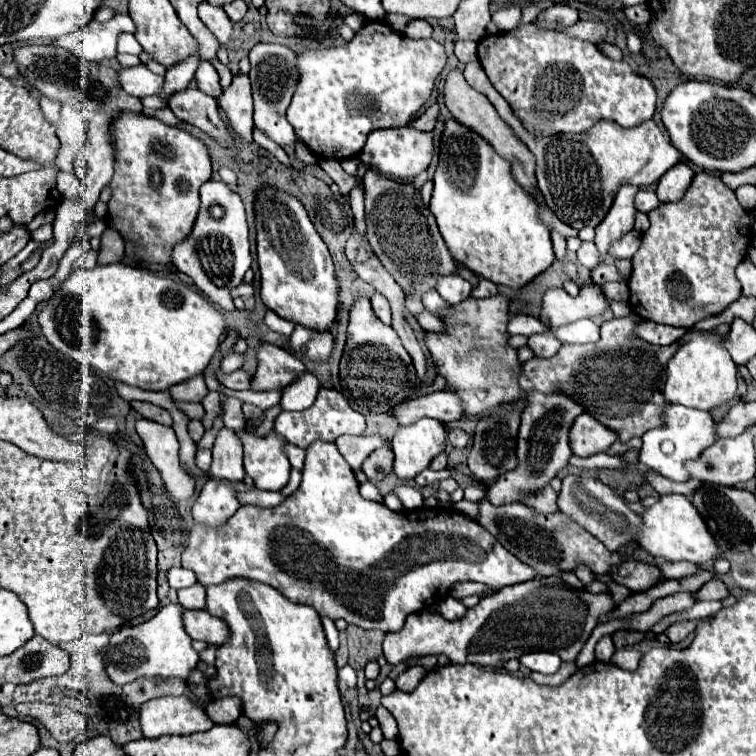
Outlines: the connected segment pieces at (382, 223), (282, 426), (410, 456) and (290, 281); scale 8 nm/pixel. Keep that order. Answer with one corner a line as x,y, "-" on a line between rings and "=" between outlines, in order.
367,169
365,177
365,219
369,241
383,263
383,267
397,279
401,287
413,287
415,297
407,297
407,309
411,315
423,311
421,293
435,287
437,277
447,271
455,271
455,259
445,247
445,241
437,229
435,217
421,203
419,191
411,183
399,183
377,175
377,171
=
319,389
315,403
305,411
281,411
275,419
275,431
283,435
289,443
307,449
313,441
335,441
339,435
363,435
365,431
365,417
349,407
343,395
335,389
=
419,419
411,425
399,425
391,447
395,453
395,473
399,479
409,481
429,467
431,459
443,453
447,443
445,425
437,419
=
261,187
255,199
257,261
261,273
261,301
283,319
313,329
329,329
339,305
339,285
329,249
313,227
305,205
291,193

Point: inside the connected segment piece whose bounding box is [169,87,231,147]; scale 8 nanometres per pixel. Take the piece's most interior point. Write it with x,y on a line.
190,105

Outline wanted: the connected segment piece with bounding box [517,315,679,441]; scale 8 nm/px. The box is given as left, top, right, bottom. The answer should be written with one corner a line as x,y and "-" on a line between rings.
635,315
605,321
601,325
601,339
597,343
563,345
551,359
529,359
521,365
517,379
519,387
525,393
531,389
565,389
565,393
573,395
573,399
577,399
577,403
581,403
589,415
605,423
609,429
617,431
619,441
641,437
645,431
661,423
659,407
667,403
663,399
665,367
679,345
645,345
641,339
631,337
635,323

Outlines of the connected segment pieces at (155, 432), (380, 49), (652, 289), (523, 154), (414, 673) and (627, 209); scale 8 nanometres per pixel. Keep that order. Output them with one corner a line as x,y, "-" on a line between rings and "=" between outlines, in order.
139,419
137,433
143,439
147,457
161,473
167,493
173,501
191,499
195,495
195,475
191,475
179,461
179,443
171,427
=
369,21
341,47
297,53
299,81
287,121
315,155
337,161
355,157
373,129
409,125
427,103
445,61
443,45
435,39
409,39
393,31
387,21
=
706,171
695,175
681,201
661,203
657,211
651,211
651,225
631,259
631,311
647,321
693,329
701,319
715,317
737,301
741,283
735,277
735,267
751,243
751,231
743,227
739,231
743,213
735,193
=
455,67
449,71
447,79
445,79
445,87
443,87
443,99
445,99
445,105
447,109
451,111
451,115
463,123
465,127
471,127
473,131
477,131
483,139
487,139
495,151
499,155
503,155
503,159
507,159
511,163
511,169
513,169
513,177
517,179
517,183
525,185
525,189
531,193
535,189
535,159
533,155
527,151
527,147
517,139
517,135
499,119
495,107
489,103
489,99
475,91
463,77
463,73
=
409,667
405,673
401,673
397,679
395,679
395,685
397,689
403,689
403,691
411,691
423,677
427,675
427,669
423,667
=
623,185
619,193
615,195
615,201
607,213
607,217
599,223
595,245
601,251
603,261
607,261
607,249
615,239
621,239
627,231
633,229
635,223
635,195
639,187
635,185

